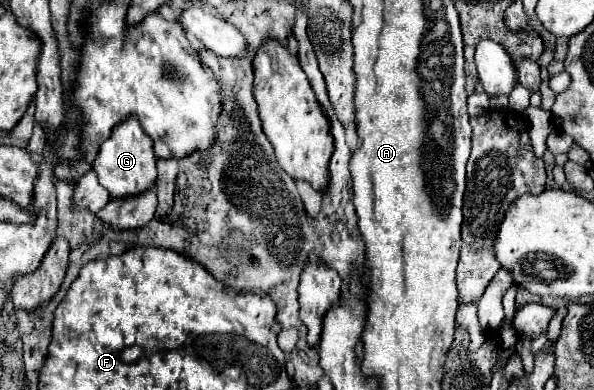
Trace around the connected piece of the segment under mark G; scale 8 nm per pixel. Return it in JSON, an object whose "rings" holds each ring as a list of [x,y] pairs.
{"rings":[[[127,119],[121,125],[117,125],[111,133],[111,137],[101,145],[99,155],[93,163],[93,169],[99,177],[99,183],[109,191],[111,199],[125,199],[141,195],[155,185],[155,153],[153,153],[153,141],[145,131],[141,129],[137,119]]]}

